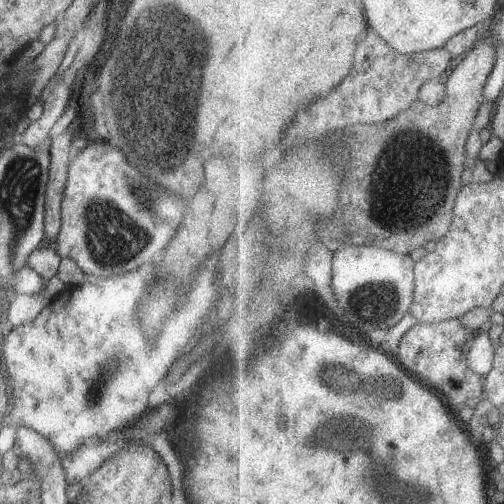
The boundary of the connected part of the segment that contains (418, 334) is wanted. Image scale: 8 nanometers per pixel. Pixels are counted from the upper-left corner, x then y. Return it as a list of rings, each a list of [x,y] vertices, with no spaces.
[[[462,318],[445,320],[442,323],[418,323],[404,335],[397,350],[400,352],[402,364],[412,374],[418,374],[427,384],[438,388],[447,396],[452,406],[462,408],[470,400],[486,396],[486,378],[471,367],[469,355],[464,352],[472,336],[476,338],[478,334],[479,331],[468,327]]]

